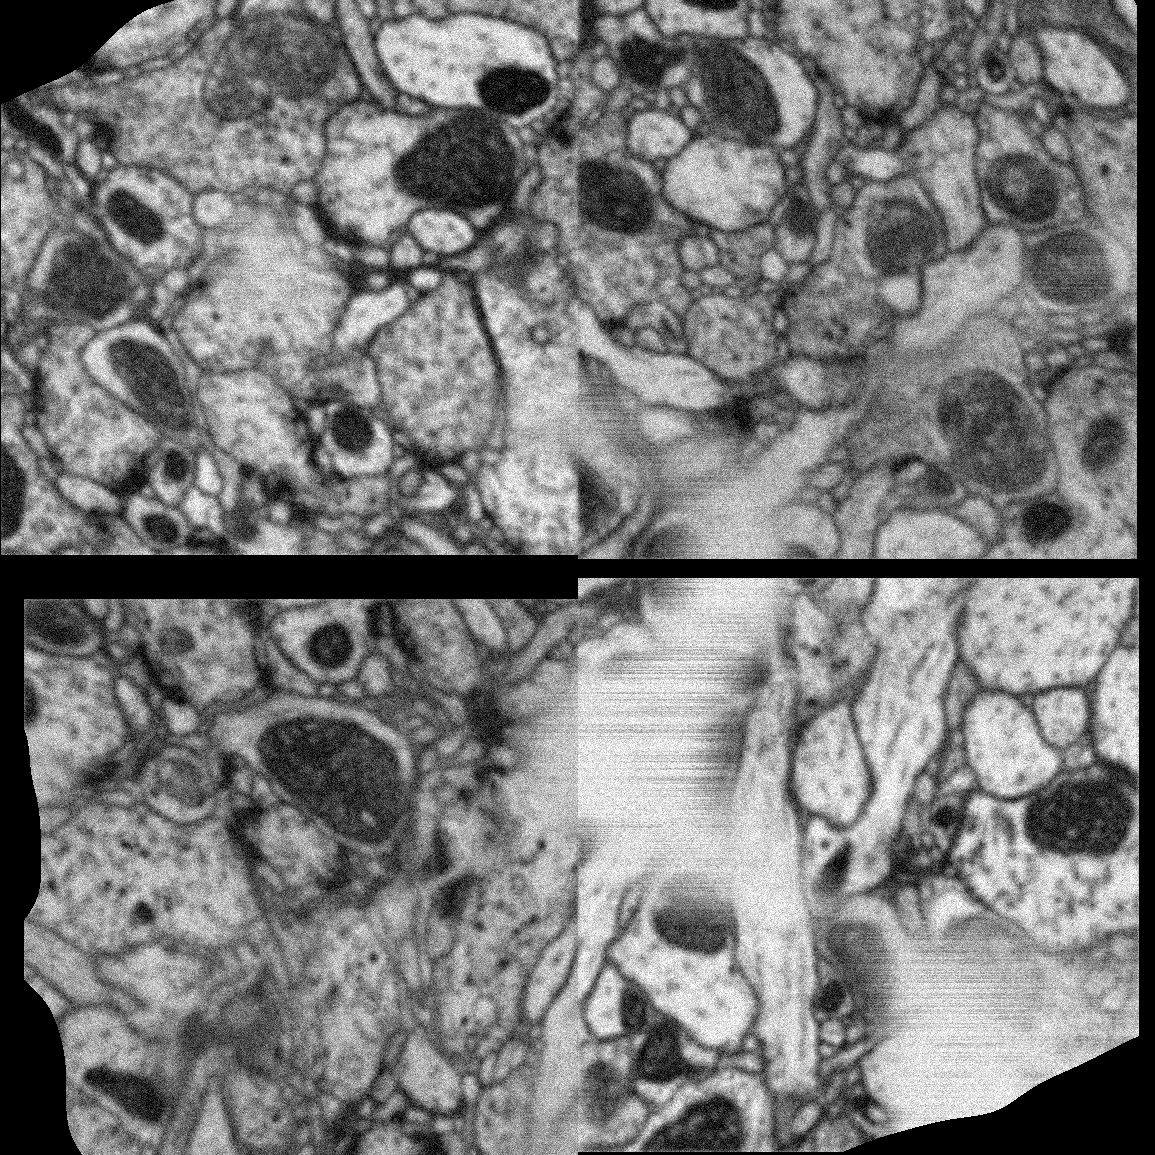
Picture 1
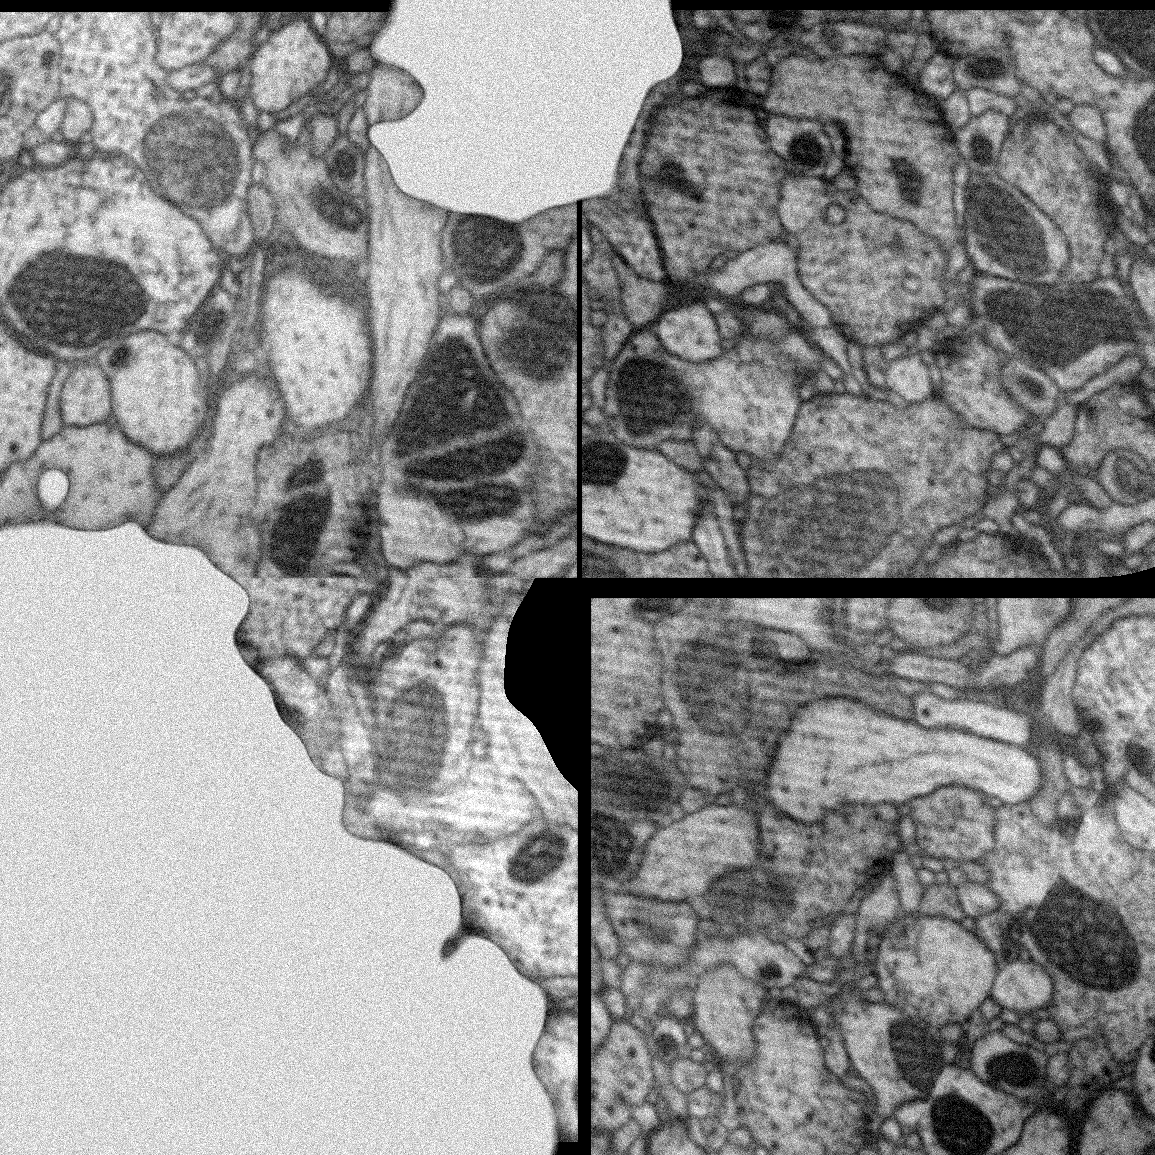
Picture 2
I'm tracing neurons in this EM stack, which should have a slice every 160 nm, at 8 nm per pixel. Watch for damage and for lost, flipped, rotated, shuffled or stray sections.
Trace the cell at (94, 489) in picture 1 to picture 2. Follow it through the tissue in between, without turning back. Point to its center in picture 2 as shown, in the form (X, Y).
(1088, 123)

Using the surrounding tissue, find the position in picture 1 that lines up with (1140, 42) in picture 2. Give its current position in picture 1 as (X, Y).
(51, 617)

